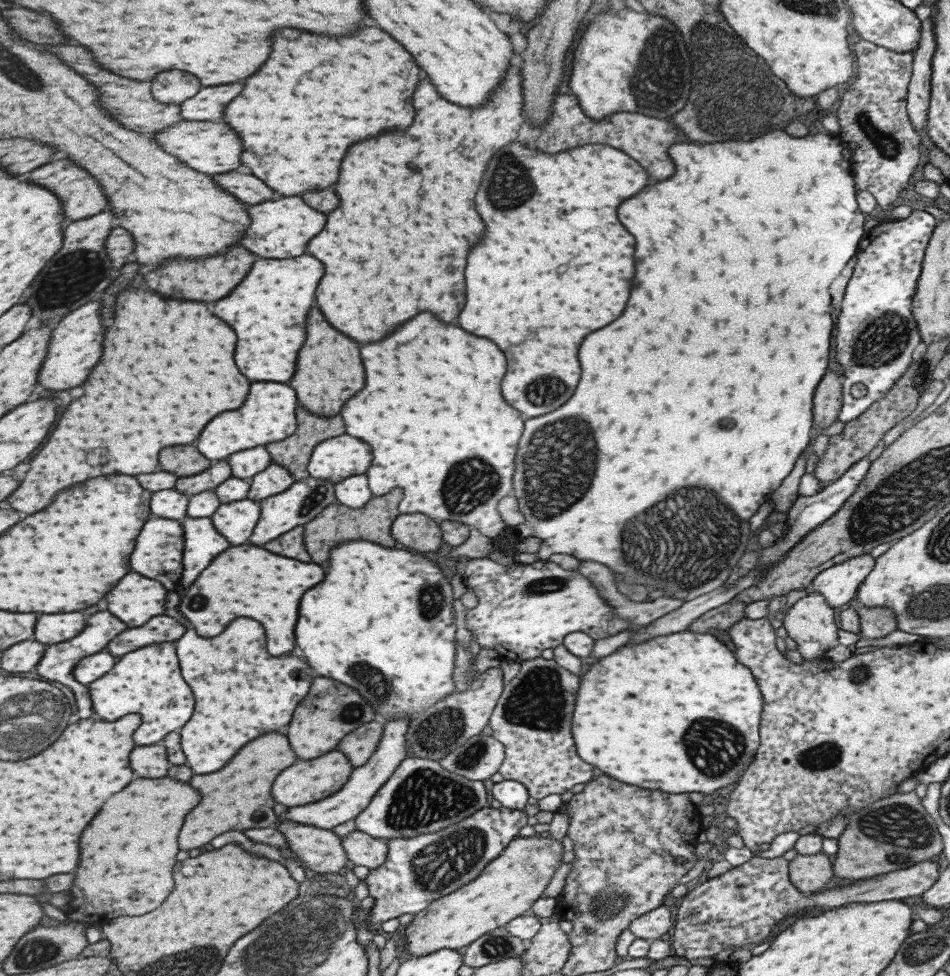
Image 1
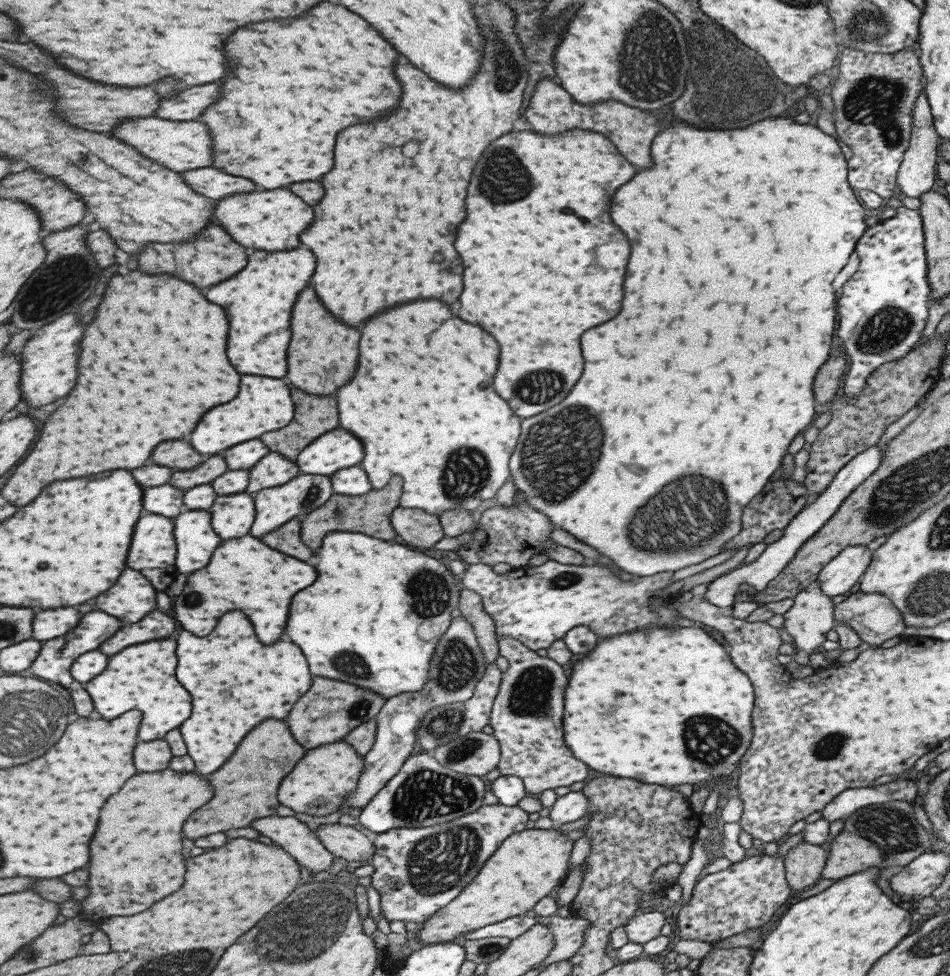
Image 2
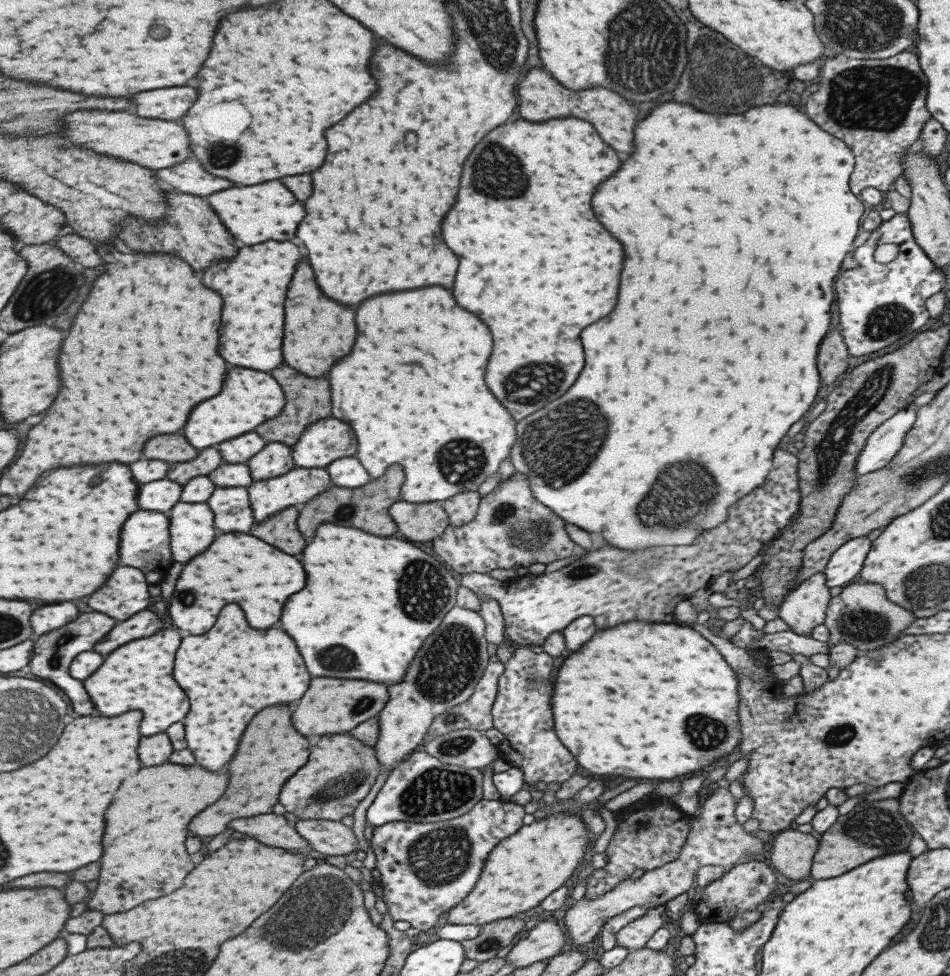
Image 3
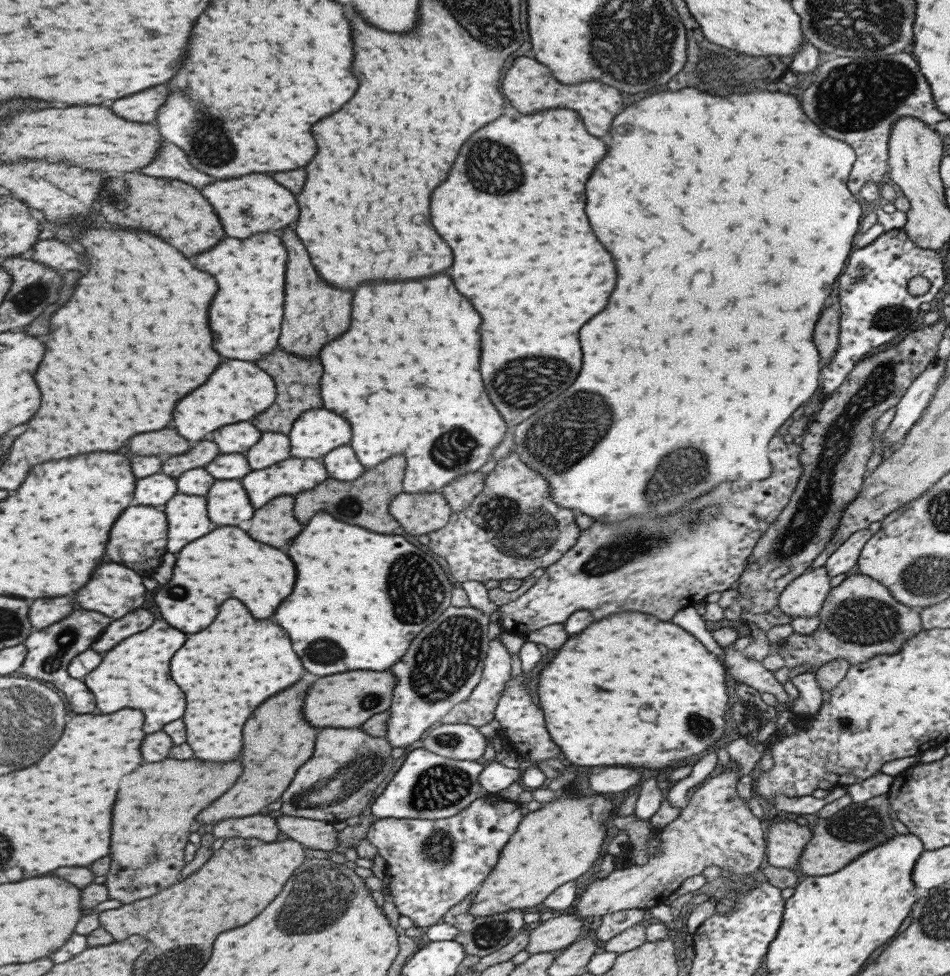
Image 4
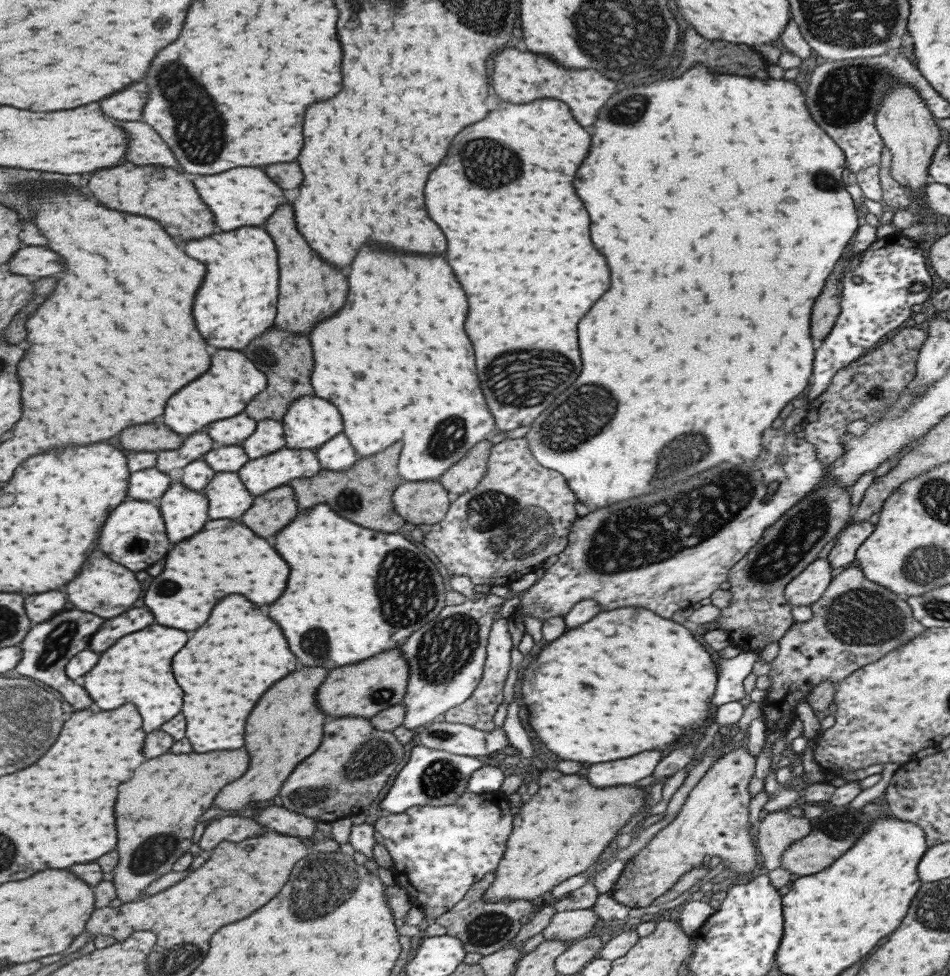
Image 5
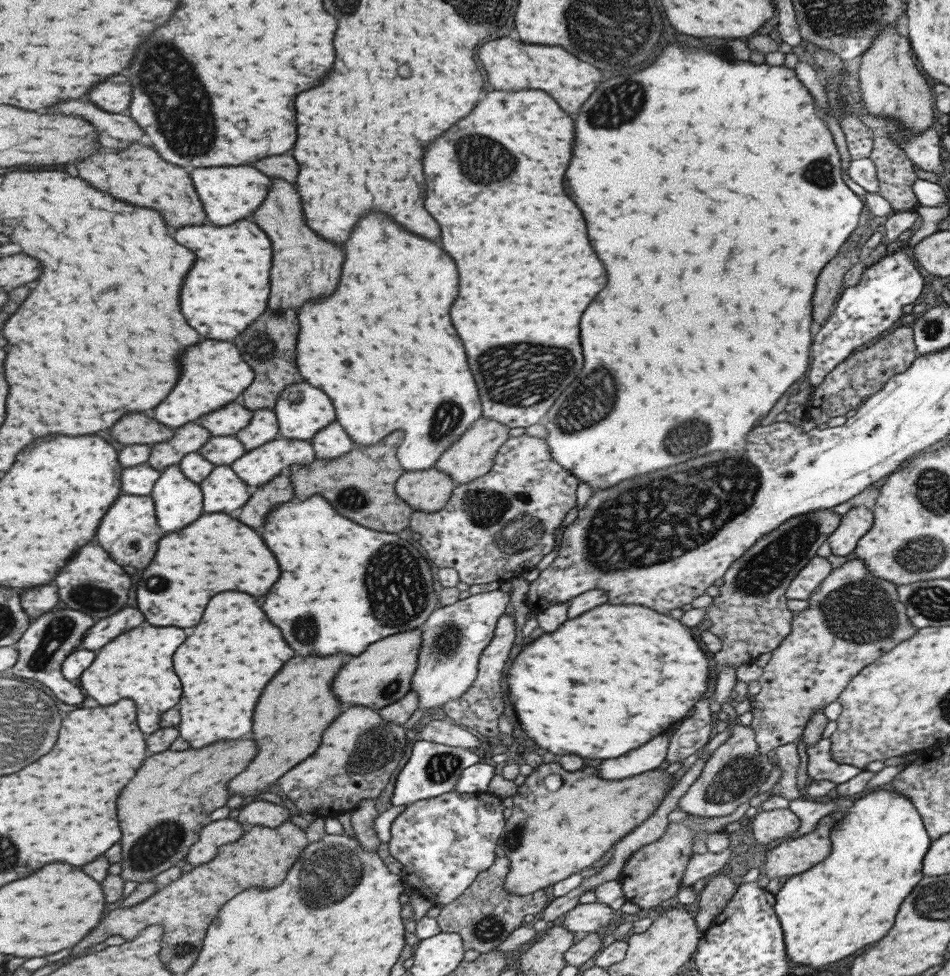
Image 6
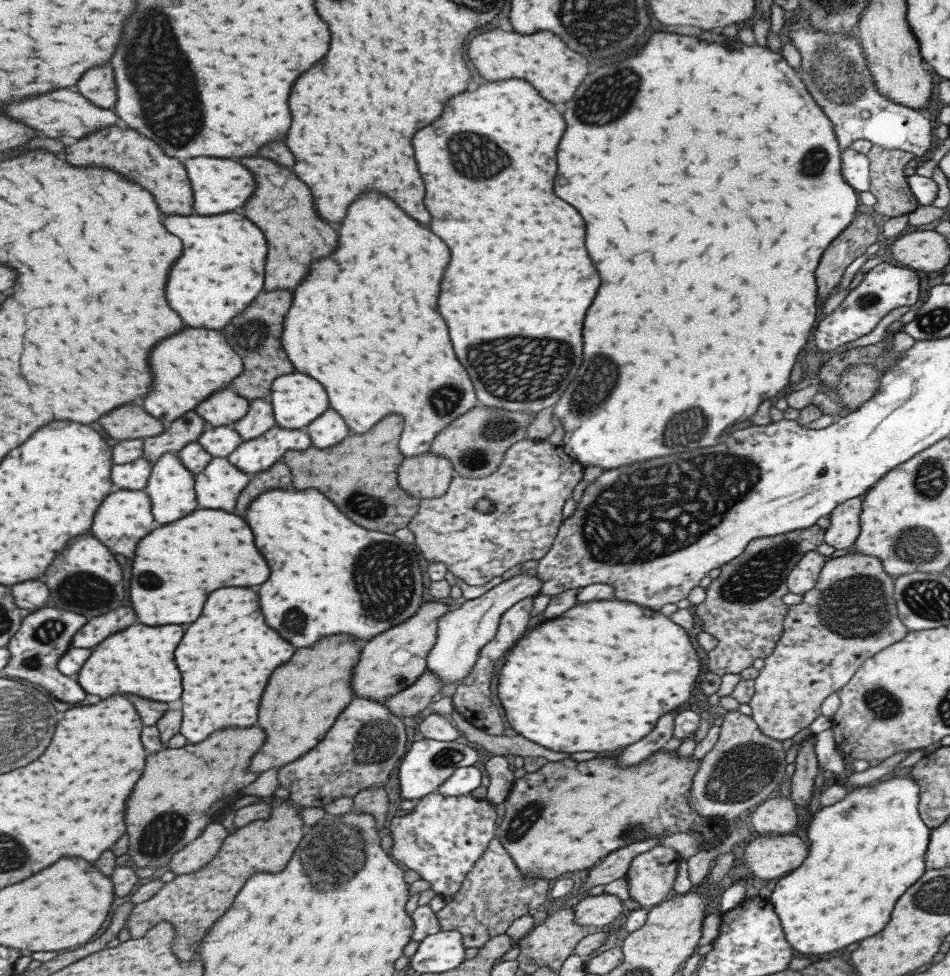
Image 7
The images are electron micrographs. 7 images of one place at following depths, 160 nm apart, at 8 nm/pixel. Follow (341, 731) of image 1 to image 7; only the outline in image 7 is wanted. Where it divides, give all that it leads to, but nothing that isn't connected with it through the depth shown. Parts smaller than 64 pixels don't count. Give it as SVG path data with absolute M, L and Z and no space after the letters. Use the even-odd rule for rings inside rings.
M433 600L421 603L419 608L403 622L371 638L353 668L353 692L355 696L382 702L388 696L405 690L425 671L425 657L436 641L436 624L449 609L446 601Z

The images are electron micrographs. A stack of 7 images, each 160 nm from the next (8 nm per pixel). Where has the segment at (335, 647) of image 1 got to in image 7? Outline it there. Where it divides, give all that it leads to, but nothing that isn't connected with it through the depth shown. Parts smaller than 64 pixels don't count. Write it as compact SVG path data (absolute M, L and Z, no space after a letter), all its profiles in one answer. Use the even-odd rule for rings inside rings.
M317 489L266 490L249 504L245 520L253 532L257 550L269 566L269 578L257 592L261 614L265 624L295 648L307 648L321 636L349 634L349 630L353 638L369 640L371 636L391 628L391 624L407 620L423 603L419 553L413 550L413 544L397 539L392 533L359 528Z

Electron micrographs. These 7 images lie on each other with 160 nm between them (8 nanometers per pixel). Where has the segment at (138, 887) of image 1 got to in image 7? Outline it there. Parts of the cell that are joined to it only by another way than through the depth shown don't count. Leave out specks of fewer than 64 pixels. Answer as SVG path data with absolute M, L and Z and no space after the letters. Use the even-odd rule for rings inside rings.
M257 726L225 728L209 734L199 744L149 754L145 770L133 788L135 794L131 792L125 806L131 867L165 866L174 852L197 838L199 830L209 824L209 816L221 808L221 790L223 798L233 798L243 786L255 780L257 774L247 770L247 760L259 750L263 738L265 732Z

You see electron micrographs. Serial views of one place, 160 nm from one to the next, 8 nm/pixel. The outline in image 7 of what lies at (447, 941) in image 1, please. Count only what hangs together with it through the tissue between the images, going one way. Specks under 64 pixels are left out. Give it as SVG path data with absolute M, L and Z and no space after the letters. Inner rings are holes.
M659 750L657 754L651 754L649 760L643 760L635 766L629 766L629 768L623 768L617 764L617 760L613 758L593 758L593 760L587 760L587 762L573 762L569 758L565 760L559 760L559 762L547 762L543 764L538 770L534 772L525 773L521 778L514 780L509 793L502 802L504 804L505 812L501 817L501 822L497 830L496 839L501 843L501 846L509 853L515 866L521 871L522 875L529 877L530 879L553 879L563 872L580 871L584 868L593 867L595 862L599 862L605 854L609 854L618 848L627 846L632 842L638 840L647 840L648 838L655 838L656 836L668 836L671 832L683 832L683 834L689 834L695 839L700 850L706 850L709 847L714 846L714 842L723 841L728 831L724 827L725 820L721 817L701 816L690 803L690 787L693 781L693 775L698 769L699 759L693 759L691 757L684 757L678 755L676 752L663 752ZM549 778L555 778L555 786L553 788L547 788L545 782Z

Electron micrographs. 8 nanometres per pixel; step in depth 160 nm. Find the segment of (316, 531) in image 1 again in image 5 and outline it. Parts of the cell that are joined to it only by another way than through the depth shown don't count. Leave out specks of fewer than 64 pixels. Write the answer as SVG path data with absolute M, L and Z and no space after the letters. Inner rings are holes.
M401 442L391 444L389 448L380 450L375 454L358 457L347 470L333 471L331 469L319 469L312 477L291 479L288 485L294 492L295 502L299 508L307 509L316 504L329 504L337 516L351 520L355 524L365 524L365 528L371 530L385 530L393 533L405 524L394 511L392 492L401 484L401 475L396 467L399 462L399 450Z

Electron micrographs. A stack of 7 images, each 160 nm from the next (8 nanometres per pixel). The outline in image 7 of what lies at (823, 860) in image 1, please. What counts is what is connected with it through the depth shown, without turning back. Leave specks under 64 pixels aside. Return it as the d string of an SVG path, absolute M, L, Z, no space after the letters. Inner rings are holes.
M774 793L750 812L747 822L759 835L787 834L797 824L796 806L792 800Z

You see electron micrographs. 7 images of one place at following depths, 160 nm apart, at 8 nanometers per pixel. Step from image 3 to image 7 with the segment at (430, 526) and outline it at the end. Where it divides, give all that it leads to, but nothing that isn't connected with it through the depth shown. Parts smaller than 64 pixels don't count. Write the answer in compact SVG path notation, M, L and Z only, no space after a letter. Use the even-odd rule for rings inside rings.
M430 453L404 457L398 466L398 485L419 500L441 496L455 474L449 460Z

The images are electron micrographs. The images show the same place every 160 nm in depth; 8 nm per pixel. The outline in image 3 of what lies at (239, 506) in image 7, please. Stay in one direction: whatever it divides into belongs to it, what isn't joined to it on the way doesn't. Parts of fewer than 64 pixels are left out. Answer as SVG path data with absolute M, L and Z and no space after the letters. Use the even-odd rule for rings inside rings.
M288 506L273 516L269 516L263 522L255 524L249 534L279 548L281 552L299 554L303 550L305 542L295 526L295 518L297 517L298 507Z

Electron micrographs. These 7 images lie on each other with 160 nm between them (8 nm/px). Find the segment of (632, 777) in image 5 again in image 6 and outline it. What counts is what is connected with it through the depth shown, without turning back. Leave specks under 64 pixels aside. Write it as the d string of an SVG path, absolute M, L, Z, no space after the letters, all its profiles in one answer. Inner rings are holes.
M667 734L655 736L649 742L641 744L635 750L629 750L623 756L603 760L597 768L597 772L605 780L619 780L619 778L627 778L627 776L635 776L635 774L653 770L665 760L667 742L669 742Z

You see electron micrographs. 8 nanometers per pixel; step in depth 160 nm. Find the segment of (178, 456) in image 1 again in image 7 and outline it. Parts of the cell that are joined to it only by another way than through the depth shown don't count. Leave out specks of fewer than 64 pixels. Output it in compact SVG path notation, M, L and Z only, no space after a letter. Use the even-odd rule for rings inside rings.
M123 404L97 420L103 430L115 440L142 440L163 432L165 423L143 412L141 406Z

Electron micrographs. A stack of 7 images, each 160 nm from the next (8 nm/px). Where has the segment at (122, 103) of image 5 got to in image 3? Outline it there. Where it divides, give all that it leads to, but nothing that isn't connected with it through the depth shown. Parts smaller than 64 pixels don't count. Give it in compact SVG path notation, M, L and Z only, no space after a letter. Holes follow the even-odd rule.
M189 86L179 88L157 88L155 92L141 92L131 96L135 104L135 115L145 118L177 121L195 98L195 90Z

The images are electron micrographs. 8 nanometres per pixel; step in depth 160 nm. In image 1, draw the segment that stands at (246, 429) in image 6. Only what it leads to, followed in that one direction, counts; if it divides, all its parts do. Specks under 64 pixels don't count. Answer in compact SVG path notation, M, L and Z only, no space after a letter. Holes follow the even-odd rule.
M272 462L265 470L257 472L248 481L249 488L246 497L259 502L286 489L294 478L286 468Z

